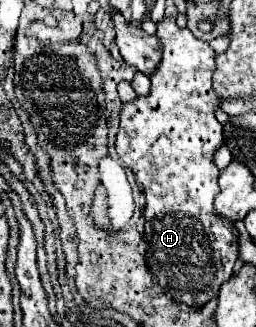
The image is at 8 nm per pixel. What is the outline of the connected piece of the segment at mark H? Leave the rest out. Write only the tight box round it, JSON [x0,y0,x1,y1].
[114,17,238,309]

